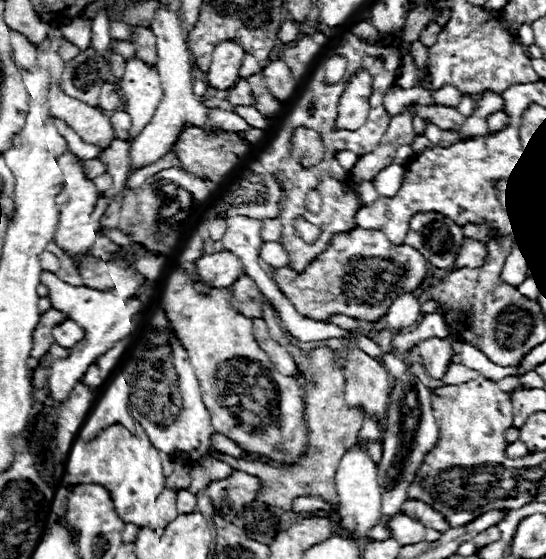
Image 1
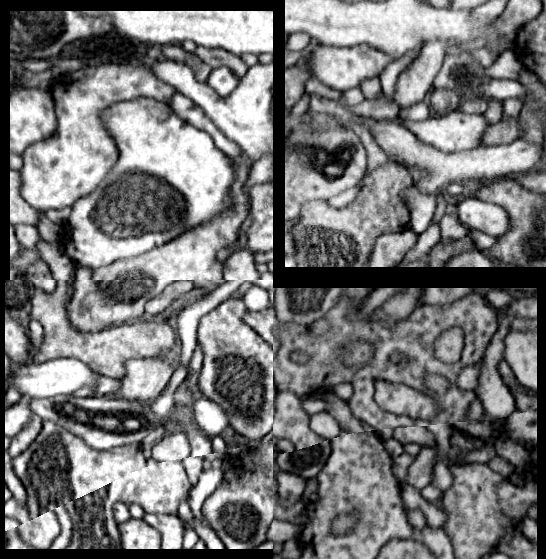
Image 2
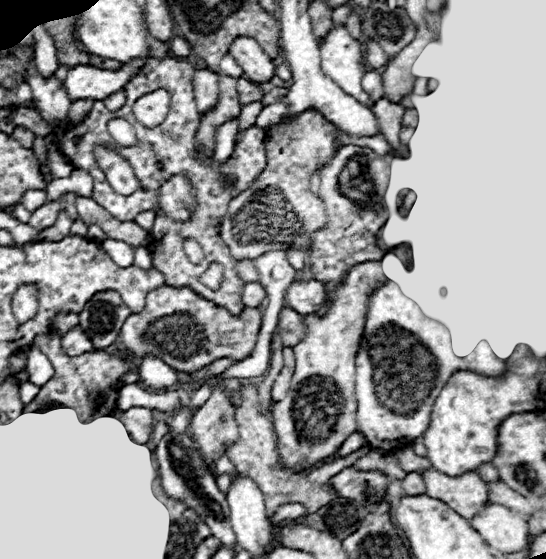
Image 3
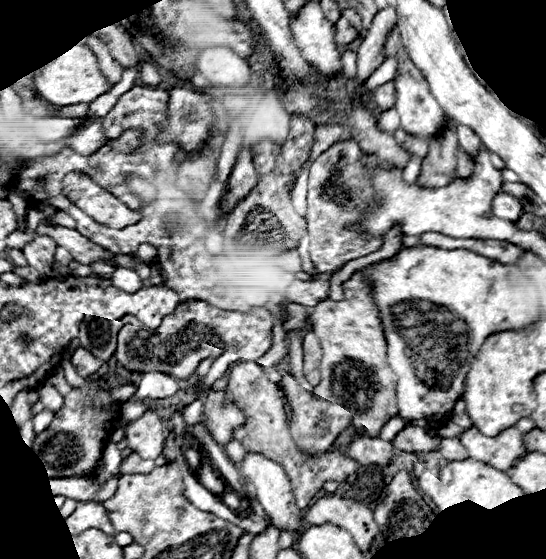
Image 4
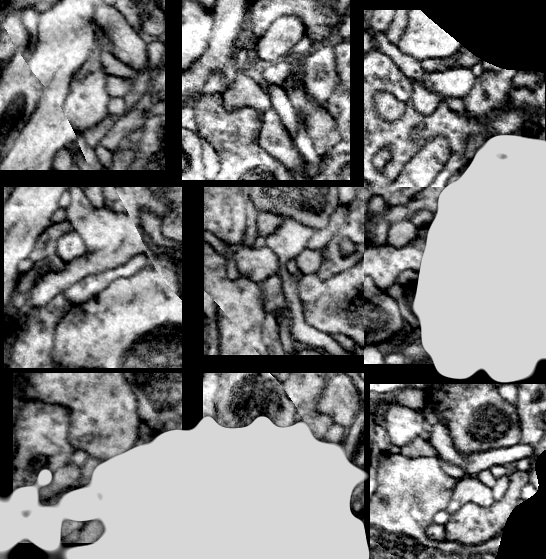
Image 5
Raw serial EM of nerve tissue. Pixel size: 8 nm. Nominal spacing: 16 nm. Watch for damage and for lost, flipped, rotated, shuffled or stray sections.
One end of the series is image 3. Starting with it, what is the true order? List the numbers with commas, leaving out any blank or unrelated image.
3, 1, 2, 5, 4

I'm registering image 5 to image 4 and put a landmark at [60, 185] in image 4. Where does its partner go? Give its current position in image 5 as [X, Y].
[452, 146]

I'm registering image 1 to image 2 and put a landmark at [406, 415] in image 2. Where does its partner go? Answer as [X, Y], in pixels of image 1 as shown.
[369, 97]

